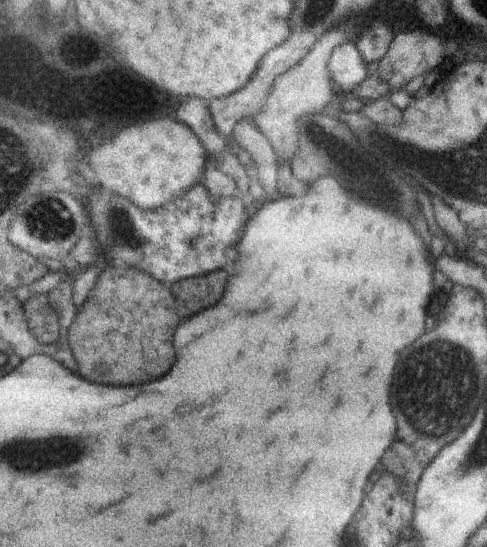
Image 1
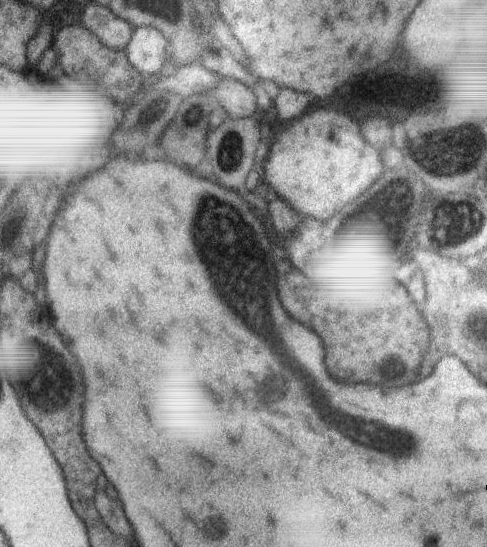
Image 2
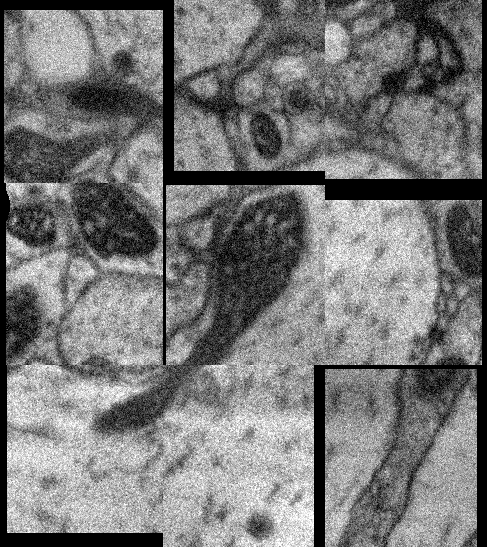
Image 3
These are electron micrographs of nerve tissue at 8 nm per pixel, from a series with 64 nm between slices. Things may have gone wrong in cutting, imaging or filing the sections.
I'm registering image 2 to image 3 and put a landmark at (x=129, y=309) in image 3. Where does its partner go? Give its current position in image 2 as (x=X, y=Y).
(x=363, y=309)

